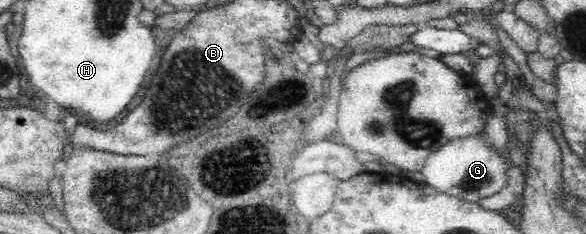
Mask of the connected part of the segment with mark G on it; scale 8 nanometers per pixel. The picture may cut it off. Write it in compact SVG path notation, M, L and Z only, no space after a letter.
M472 136L446 143L430 153L421 172L425 183L438 192L474 203L503 188L507 180L505 175L507 164L498 153L492 152L488 146L476 140L476 136Z

